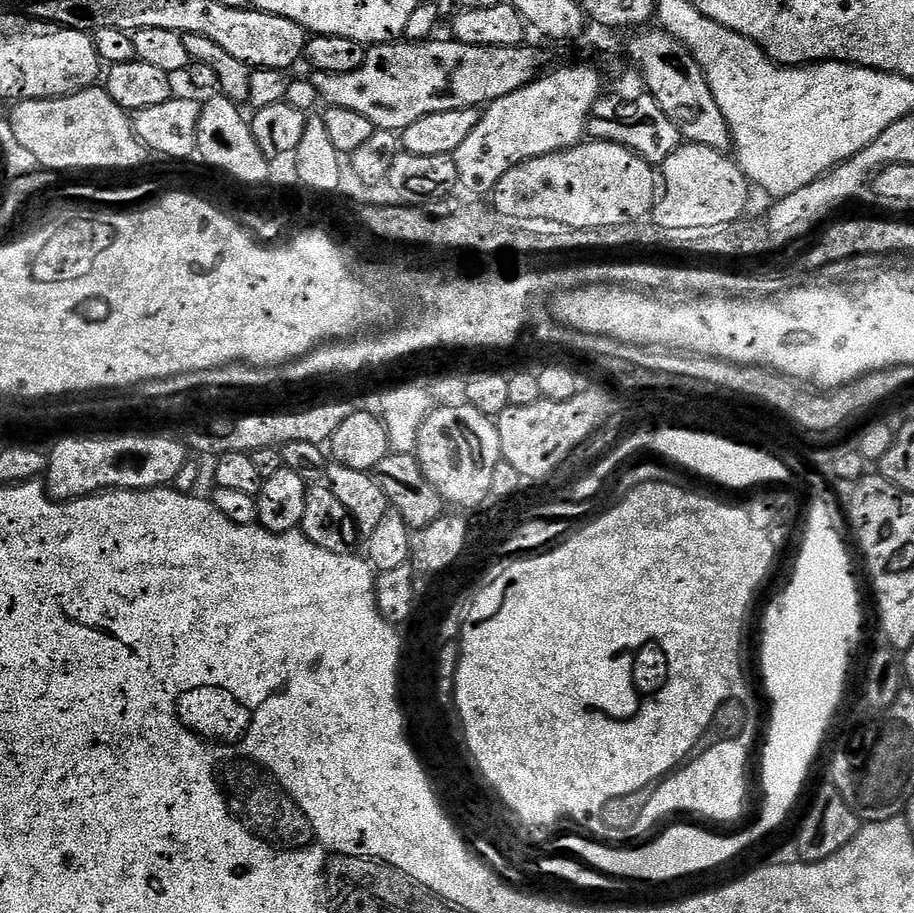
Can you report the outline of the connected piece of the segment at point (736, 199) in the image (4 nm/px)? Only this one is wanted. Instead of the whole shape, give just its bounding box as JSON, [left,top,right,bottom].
[654,142,750,230]

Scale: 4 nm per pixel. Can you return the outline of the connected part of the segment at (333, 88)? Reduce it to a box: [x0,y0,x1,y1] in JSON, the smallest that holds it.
[310,38,541,133]

